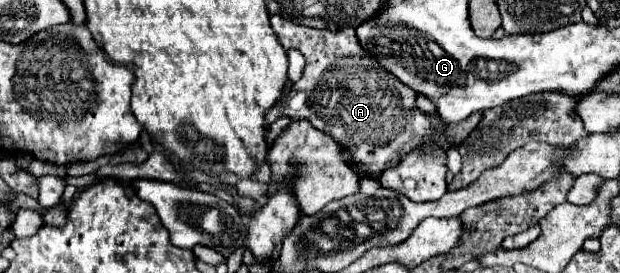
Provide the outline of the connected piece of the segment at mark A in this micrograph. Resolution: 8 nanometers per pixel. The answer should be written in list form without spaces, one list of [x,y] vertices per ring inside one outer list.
[[[271,16],[271,28],[275,30],[281,46],[285,50],[299,50],[307,64],[305,64],[305,72],[301,76],[301,80],[297,80],[289,94],[283,100],[283,106],[275,106],[269,114],[267,114],[267,126],[273,124],[279,116],[289,116],[291,120],[309,120],[313,126],[317,126],[317,130],[323,130],[325,134],[333,136],[345,150],[351,150],[355,154],[353,164],[363,172],[363,174],[381,174],[387,168],[397,166],[411,150],[419,148],[421,144],[431,144],[431,142],[439,142],[441,148],[449,150],[453,148],[451,144],[447,144],[443,134],[435,134],[431,130],[431,122],[429,118],[419,112],[415,108],[415,92],[407,86],[403,86],[397,78],[393,78],[393,74],[389,74],[387,70],[383,70],[375,58],[371,58],[357,42],[355,30],[353,28],[345,28],[345,30],[315,30],[315,28],[307,28],[301,24],[293,24],[281,16]]]

